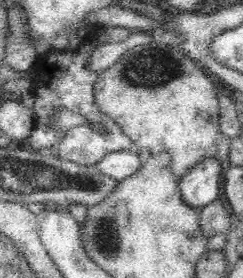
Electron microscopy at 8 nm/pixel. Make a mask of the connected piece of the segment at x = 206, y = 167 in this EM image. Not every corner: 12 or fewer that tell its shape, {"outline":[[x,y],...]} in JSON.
{"outline":[[210,153],[179,178],[184,204],[202,210],[220,196],[222,165]]}

